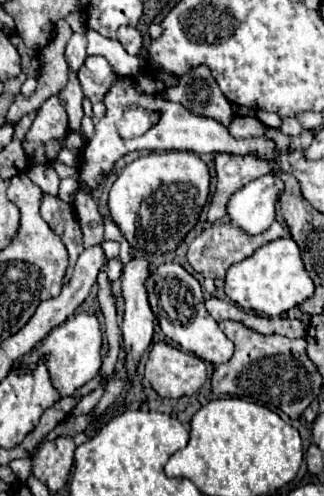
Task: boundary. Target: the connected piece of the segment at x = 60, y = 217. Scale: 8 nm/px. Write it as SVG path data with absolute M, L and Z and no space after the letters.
M44 193L40 213L44 215L44 221L62 237L62 241L68 249L70 261L68 261L68 269L66 269L66 275L64 275L64 281L68 281L72 277L72 267L74 267L78 255L84 251L82 231L80 231L80 225L76 221L74 207L66 201L62 201L60 197L52 197L52 195Z

